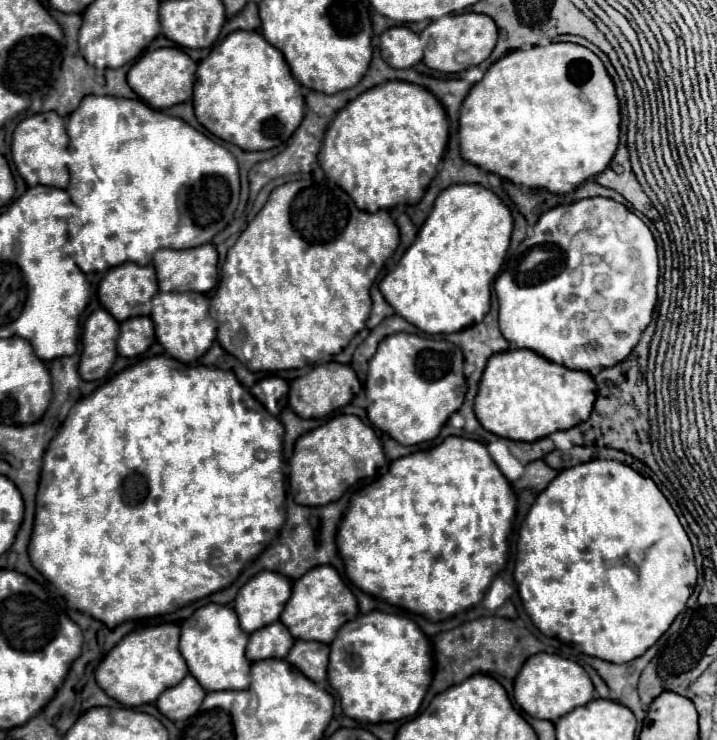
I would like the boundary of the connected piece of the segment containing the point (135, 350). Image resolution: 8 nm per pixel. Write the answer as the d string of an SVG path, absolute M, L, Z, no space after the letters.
M131 317L121 323L121 333L117 341L117 351L123 357L143 355L155 341L155 329L151 317Z

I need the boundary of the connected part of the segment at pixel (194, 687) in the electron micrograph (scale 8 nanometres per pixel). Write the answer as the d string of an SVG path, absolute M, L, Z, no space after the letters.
M187 675L179 685L165 689L159 695L157 709L171 721L183 721L199 711L203 697L205 689L195 681L195 677Z

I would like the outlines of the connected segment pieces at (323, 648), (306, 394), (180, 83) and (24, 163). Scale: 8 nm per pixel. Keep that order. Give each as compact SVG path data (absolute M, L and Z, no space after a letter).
M297 639L287 655L287 661L295 665L305 677L319 683L327 677L327 661L329 661L329 645L319 641L301 641Z
M329 361L313 367L307 375L291 381L289 407L303 419L311 419L311 417L317 419L317 417L329 415L335 409L345 407L361 390L362 384L351 366Z
M163 47L141 55L139 61L129 69L127 81L141 101L147 101L147 105L151 105L153 109L165 109L191 99L195 71L197 63L185 51L177 47Z
M37 113L27 119L23 119L15 133L13 133L13 143L11 143L11 153L13 153L13 163L19 171L19 175L27 181L29 187L35 185L49 185L49 187L59 187L65 189L69 183L69 171L61 163L59 155L67 147L67 133L65 133L65 119L55 113Z

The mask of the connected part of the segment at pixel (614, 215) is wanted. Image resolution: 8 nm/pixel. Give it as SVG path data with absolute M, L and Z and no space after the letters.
M589 197L589 199L581 199L581 201L573 201L569 205L557 205L549 211L545 211L539 221L533 227L533 235L527 237L521 245L521 265L515 269L505 269L501 271L501 275L495 281L495 293L499 299L499 327L503 329L503 337L507 337L507 341L511 341L511 347L519 347L519 349L531 349L535 353L539 353L541 357L565 365L569 369L581 369L587 371L591 375L595 375L599 369L603 367L611 367L621 363L631 349L637 345L643 329L649 325L651 315L653 315L653 307L657 301L657 281L659 281L659 267L657 267L657 243L653 239L653 233L649 231L649 227L635 215L631 213L625 205L613 201L613 199L605 199L605 197Z

